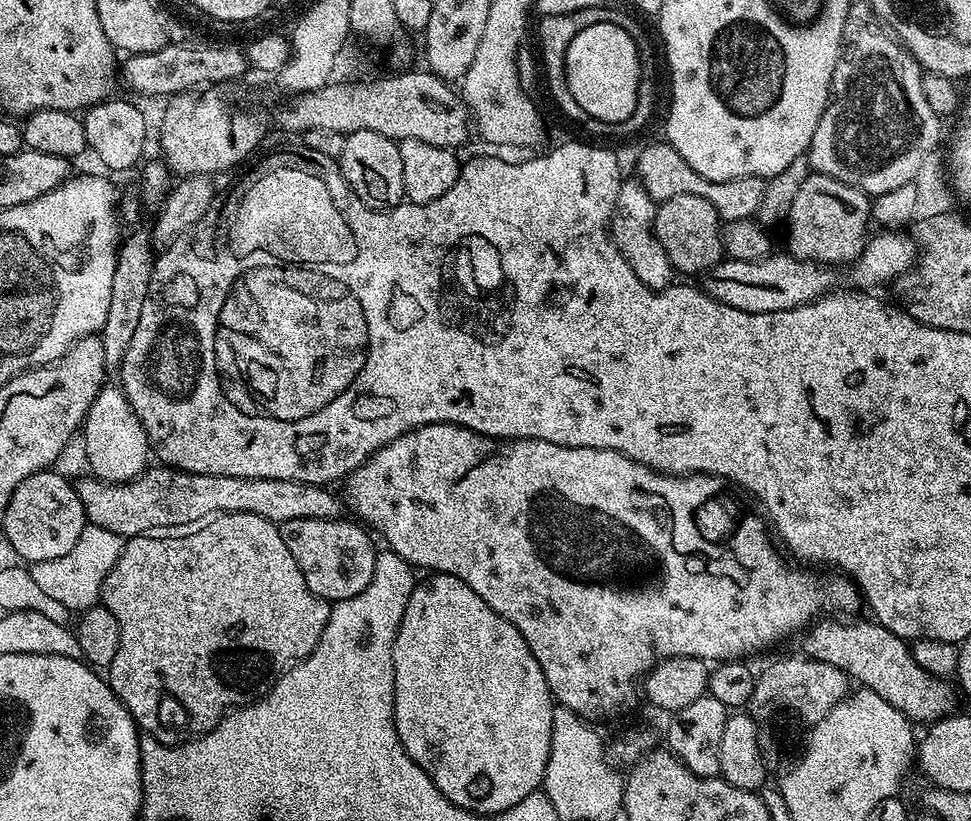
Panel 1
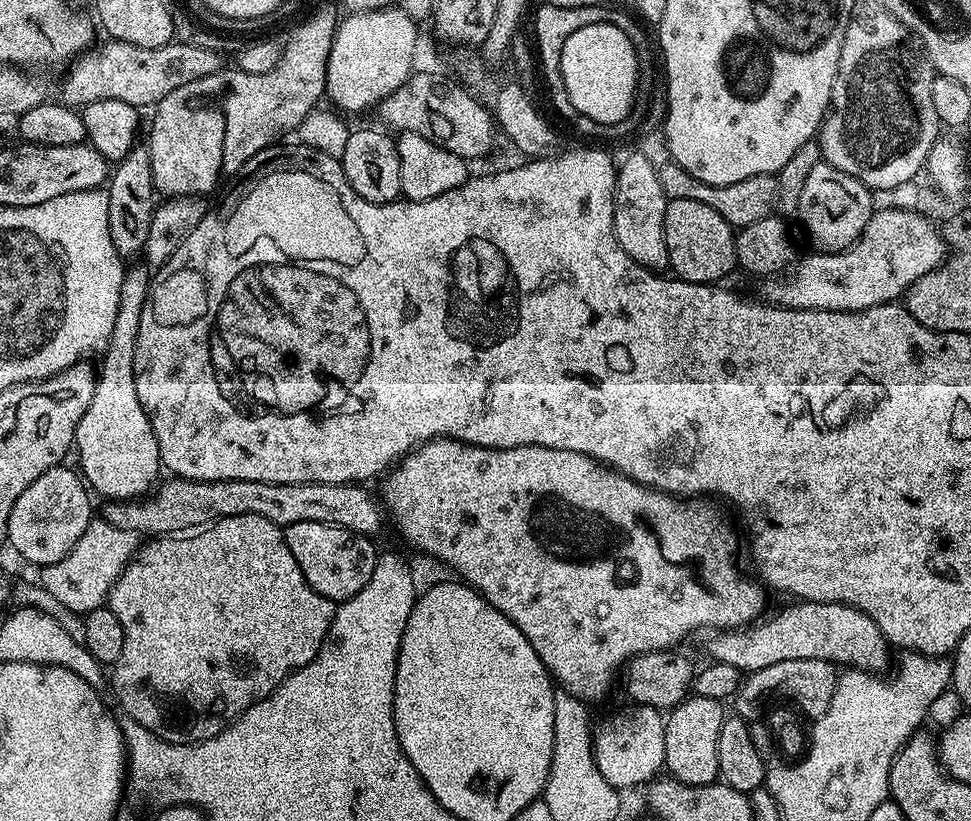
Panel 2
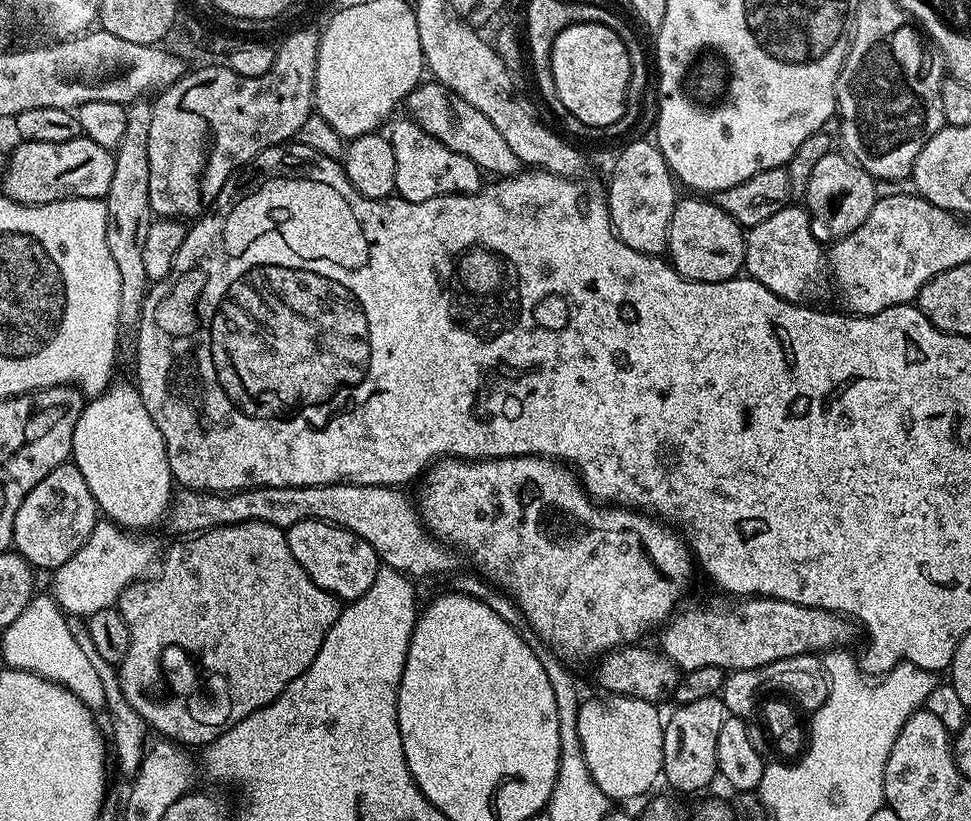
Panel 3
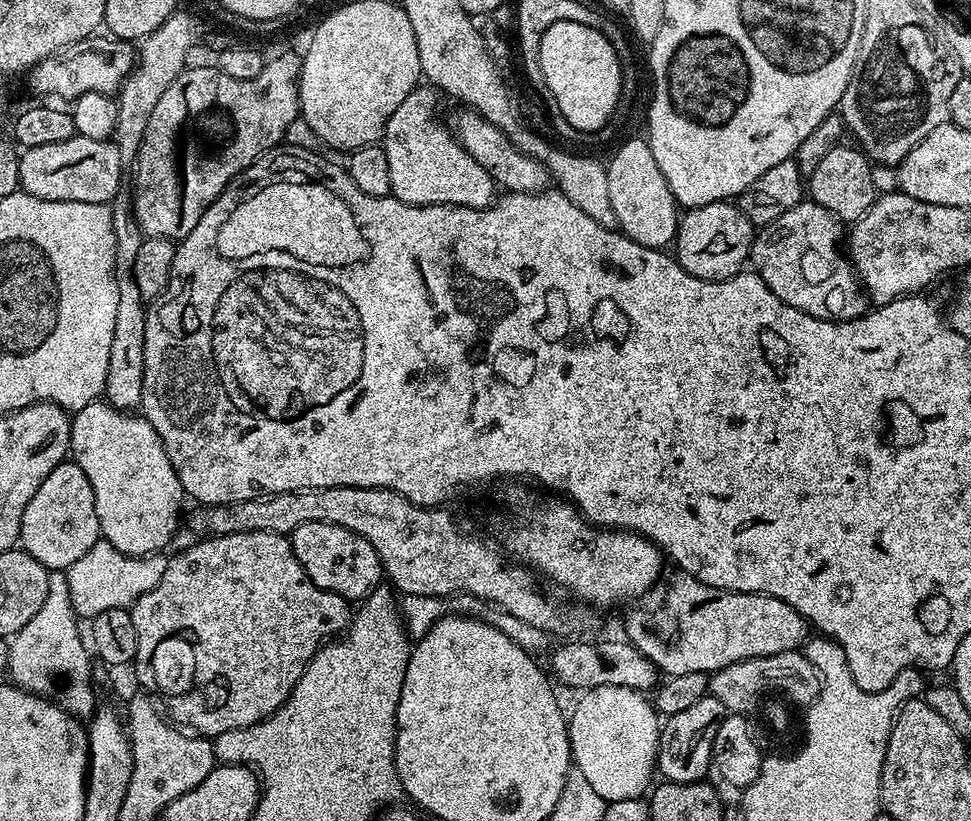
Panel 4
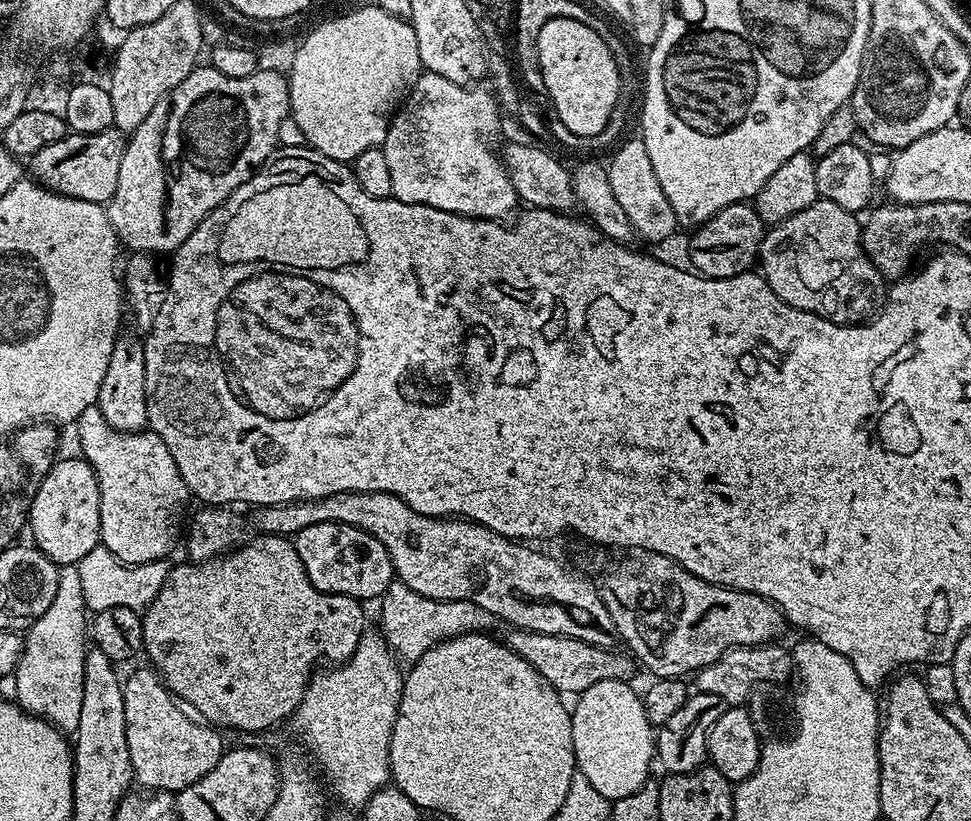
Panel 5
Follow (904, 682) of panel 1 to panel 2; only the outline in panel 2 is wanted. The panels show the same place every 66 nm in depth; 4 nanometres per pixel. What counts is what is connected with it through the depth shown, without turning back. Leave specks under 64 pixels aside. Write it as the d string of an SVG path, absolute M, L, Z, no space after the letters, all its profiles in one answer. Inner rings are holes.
M813 600L792 602L789 608L780 608L776 613L743 627L731 630L720 630L708 640L709 657L718 662L730 662L742 674L766 670L766 666L774 666L774 662L794 662L795 660L826 660L833 666L845 669L856 668L859 672L883 673L888 664L888 639L878 630L874 618L867 616L861 608L853 608L851 604L819 604Z

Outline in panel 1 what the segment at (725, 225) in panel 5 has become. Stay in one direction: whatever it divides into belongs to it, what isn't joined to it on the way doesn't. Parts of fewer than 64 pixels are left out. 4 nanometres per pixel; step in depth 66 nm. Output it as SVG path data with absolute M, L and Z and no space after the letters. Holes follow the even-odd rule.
M678 194L674 198L659 201L654 230L658 242L662 242L662 250L666 250L666 258L670 258L677 273L703 274L725 259L722 221L714 206L706 202L706 198L694 198L694 194Z

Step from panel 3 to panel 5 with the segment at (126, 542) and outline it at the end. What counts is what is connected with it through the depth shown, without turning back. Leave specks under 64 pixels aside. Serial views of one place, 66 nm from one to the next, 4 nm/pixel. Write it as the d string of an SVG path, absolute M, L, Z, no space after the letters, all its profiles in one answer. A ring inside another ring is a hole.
M97 546L86 554L76 565L78 578L82 582L82 598L85 609L95 614L102 610L110 610L110 606L126 606L143 610L162 590L162 586L168 582L170 564L167 559L146 562L145 564L124 564L110 550Z

